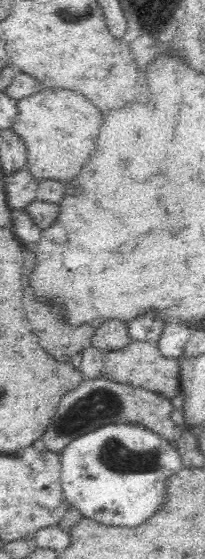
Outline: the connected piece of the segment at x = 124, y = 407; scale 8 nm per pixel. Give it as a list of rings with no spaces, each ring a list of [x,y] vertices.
[[[106,377],[98,378],[82,378],[80,384],[74,389],[66,393],[64,398],[59,402],[58,408],[52,417],[52,424],[43,432],[41,439],[44,441],[46,448],[50,451],[59,452],[68,446],[74,438],[78,438],[81,434],[88,431],[100,429],[100,426],[106,424],[140,424],[146,426],[154,433],[160,434],[160,437],[168,439],[168,441],[178,440],[178,426],[171,420],[171,412],[174,410],[171,399],[164,398],[159,394],[150,392],[146,389],[139,389],[132,385],[112,381]]]

